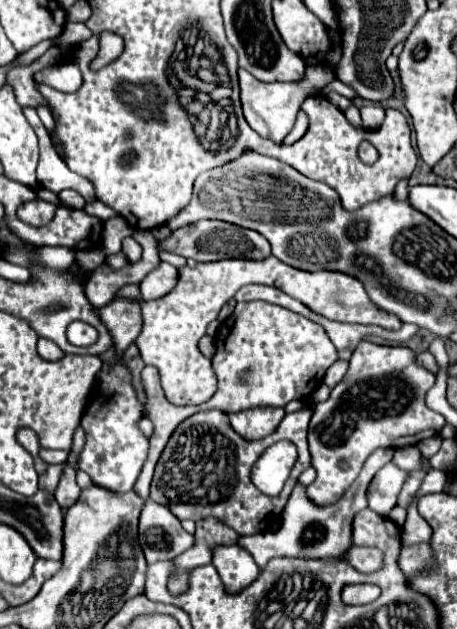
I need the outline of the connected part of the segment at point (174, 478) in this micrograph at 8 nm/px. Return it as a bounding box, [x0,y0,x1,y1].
[150,406,312,534]

